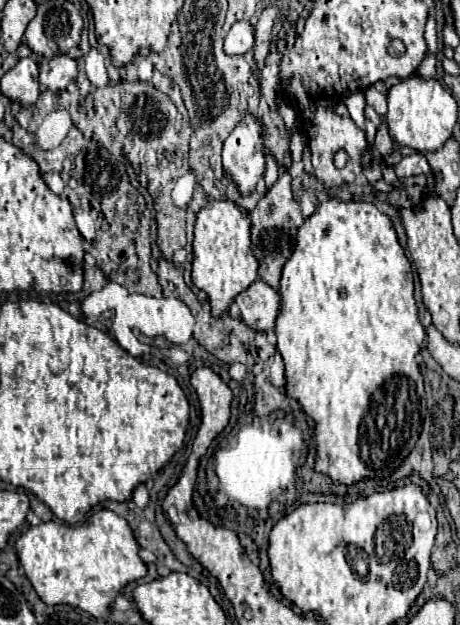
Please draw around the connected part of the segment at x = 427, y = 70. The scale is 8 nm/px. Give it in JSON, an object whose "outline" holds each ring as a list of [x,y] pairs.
{"outline":[[[428,55],[420,65],[418,69],[414,71],[416,75],[420,75],[422,79],[432,79],[436,75],[436,57],[434,55]]]}

